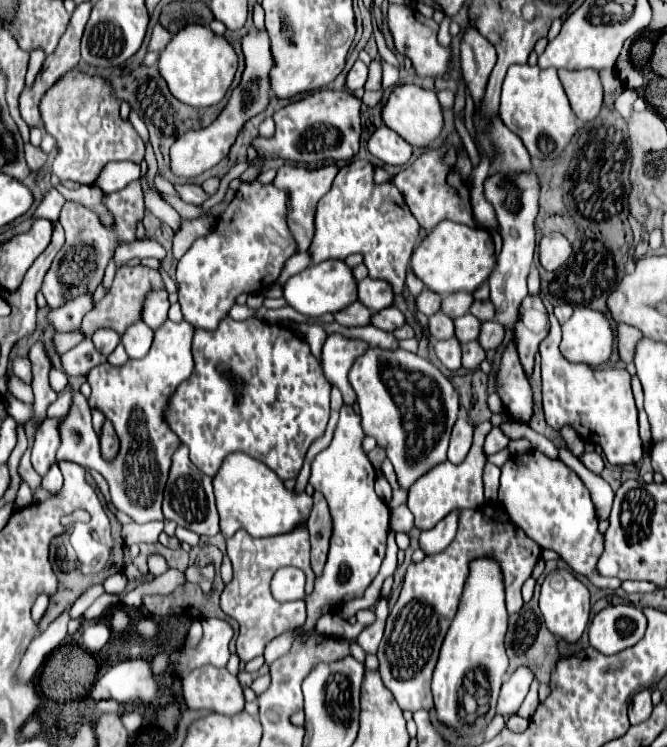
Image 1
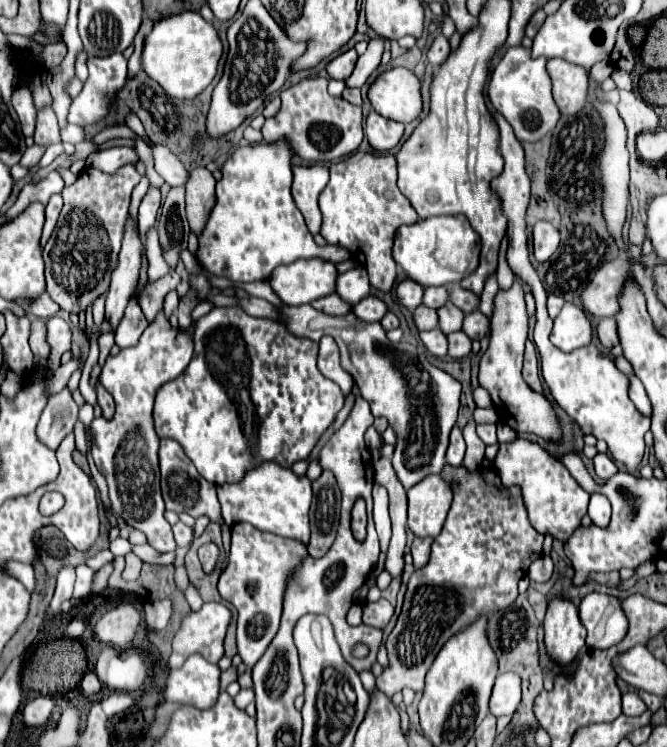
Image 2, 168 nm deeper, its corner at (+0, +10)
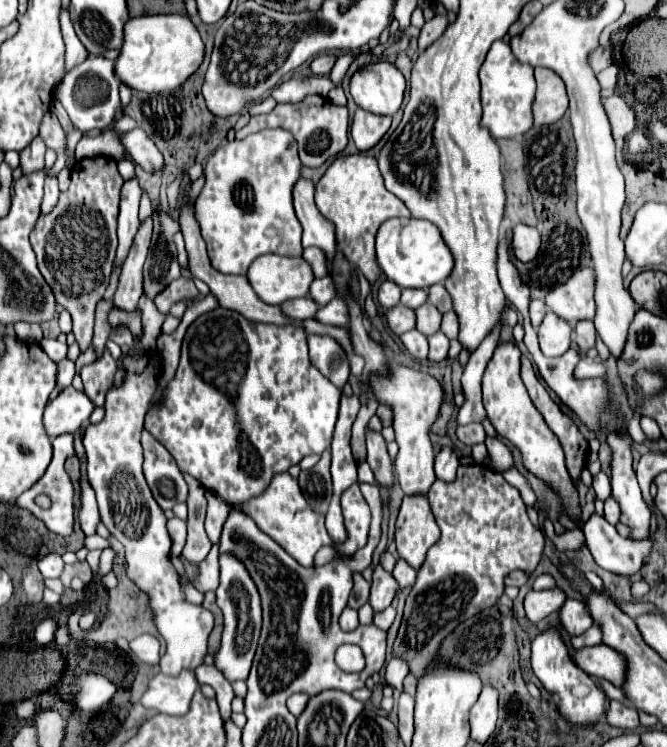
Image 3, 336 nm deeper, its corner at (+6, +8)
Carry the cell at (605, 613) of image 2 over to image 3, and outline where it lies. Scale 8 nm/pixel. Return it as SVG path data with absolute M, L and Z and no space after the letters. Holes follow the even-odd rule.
M568 597L566 603L562 605L560 619L562 619L562 627L568 631L568 635L582 635L584 631L588 631L588 627L594 625L588 605L584 601L572 599L572 597Z

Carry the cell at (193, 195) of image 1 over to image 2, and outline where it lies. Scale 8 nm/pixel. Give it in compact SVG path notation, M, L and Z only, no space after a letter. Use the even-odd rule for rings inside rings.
M152 145L152 155L154 155L154 169L156 173L170 185L184 185L188 181L188 171L180 163L178 157L166 147L166 145Z

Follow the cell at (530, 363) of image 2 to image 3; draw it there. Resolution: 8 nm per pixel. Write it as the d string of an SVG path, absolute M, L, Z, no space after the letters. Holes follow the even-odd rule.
M522 355L522 367L520 367L520 375L522 375L522 381L528 389L528 395L532 399L532 403L536 405L536 409L542 413L542 417L546 419L548 427L554 431L554 435L560 439L562 447L564 447L564 453L566 453L566 467L568 467L568 473L572 479L578 479L580 477L580 471L582 471L582 465L584 465L584 455L580 453L580 441L582 441L582 435L578 431L578 427L574 425L574 421L570 417L566 417L560 407L550 399L548 391L542 387L542 383L538 381L536 373L534 373L534 367L530 363L530 359L526 359Z

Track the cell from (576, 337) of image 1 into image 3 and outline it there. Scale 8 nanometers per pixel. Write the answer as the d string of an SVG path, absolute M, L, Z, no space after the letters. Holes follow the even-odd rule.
M552 311L546 313L542 325L538 327L538 341L540 349L546 357L560 357L570 349L572 343L572 327L560 319L558 315L552 315Z

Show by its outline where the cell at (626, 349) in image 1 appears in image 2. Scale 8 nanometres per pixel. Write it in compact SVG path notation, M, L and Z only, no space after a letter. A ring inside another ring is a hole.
M608 317L608 319L598 319L596 321L596 337L598 341L612 349L614 345L618 345L618 337L616 337L616 325L614 325L614 319Z

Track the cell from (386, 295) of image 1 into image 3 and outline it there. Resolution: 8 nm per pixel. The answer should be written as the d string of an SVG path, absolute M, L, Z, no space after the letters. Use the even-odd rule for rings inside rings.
M322 277L322 279L314 279L314 283L310 285L310 297L322 307L328 305L330 299L334 299L338 295L338 287L332 281L332 277Z

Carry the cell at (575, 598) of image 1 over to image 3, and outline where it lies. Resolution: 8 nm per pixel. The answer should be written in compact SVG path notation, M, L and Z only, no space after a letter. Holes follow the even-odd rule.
M548 627L532 641L532 669L534 675L542 681L544 689L558 695L558 709L568 721L592 725L600 721L602 713L606 711L606 695L594 685L594 681L584 671L580 671L580 667L576 667L570 657L570 647L558 627Z

